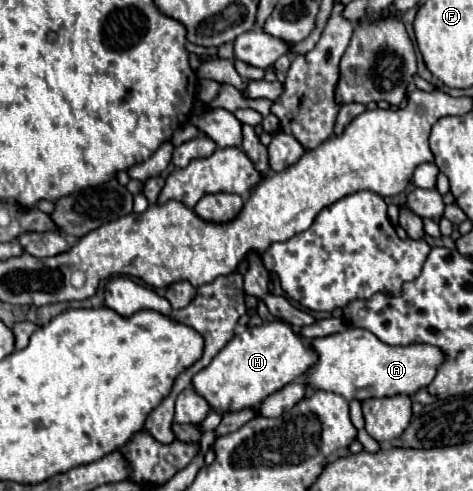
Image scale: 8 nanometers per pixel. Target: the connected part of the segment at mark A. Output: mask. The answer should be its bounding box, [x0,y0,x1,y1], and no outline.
[305,327,445,401]

